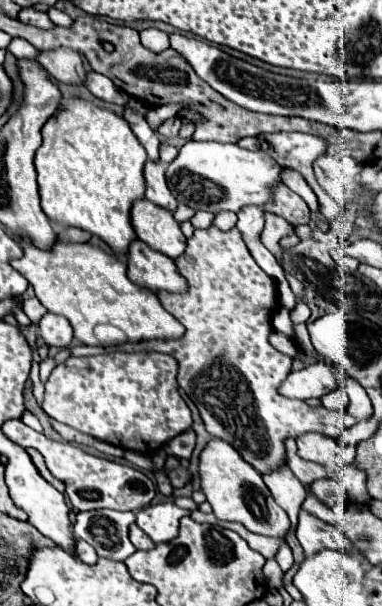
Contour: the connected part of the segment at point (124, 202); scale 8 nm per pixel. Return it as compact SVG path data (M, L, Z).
M65 99L59 111L43 125L43 143L35 153L35 169L37 183L41 195L41 207L51 223L65 227L79 227L87 233L101 237L117 257L127 257L129 245L137 239L135 229L131 225L131 207L133 203L145 197L145 177L143 165L147 161L147 153L143 145L133 135L129 123L93 103L81 99Z

